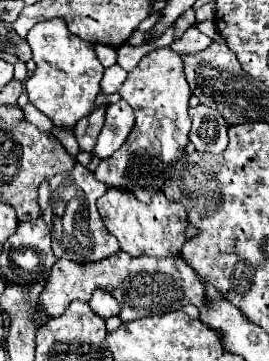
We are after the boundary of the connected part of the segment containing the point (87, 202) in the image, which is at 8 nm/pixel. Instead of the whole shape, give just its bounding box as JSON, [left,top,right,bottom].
[43,163,117,261]

